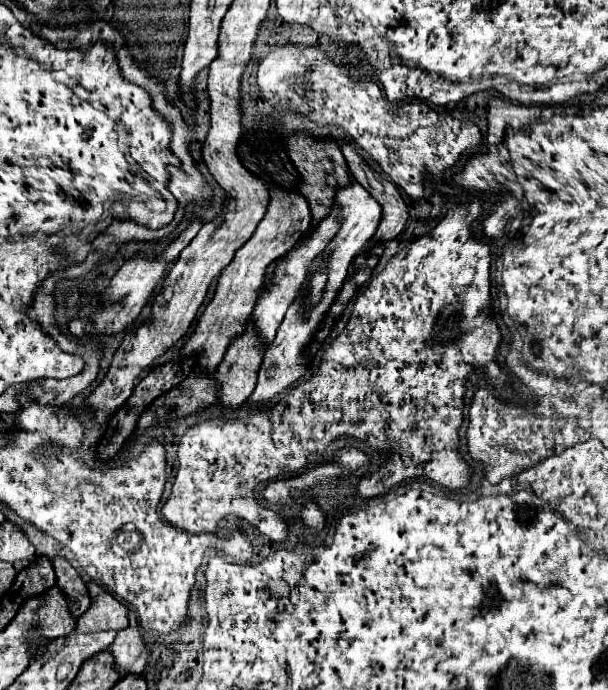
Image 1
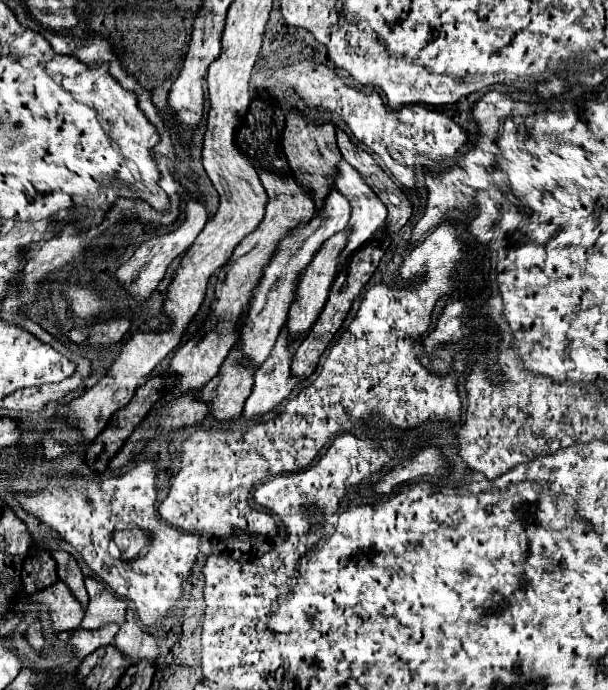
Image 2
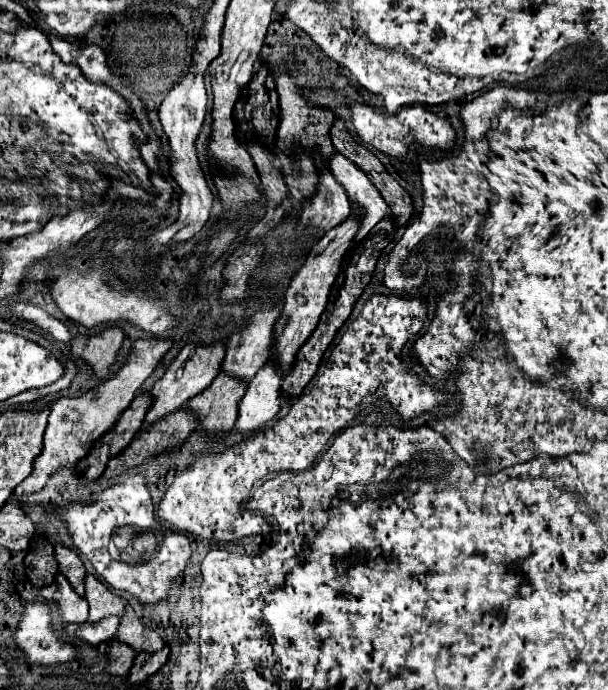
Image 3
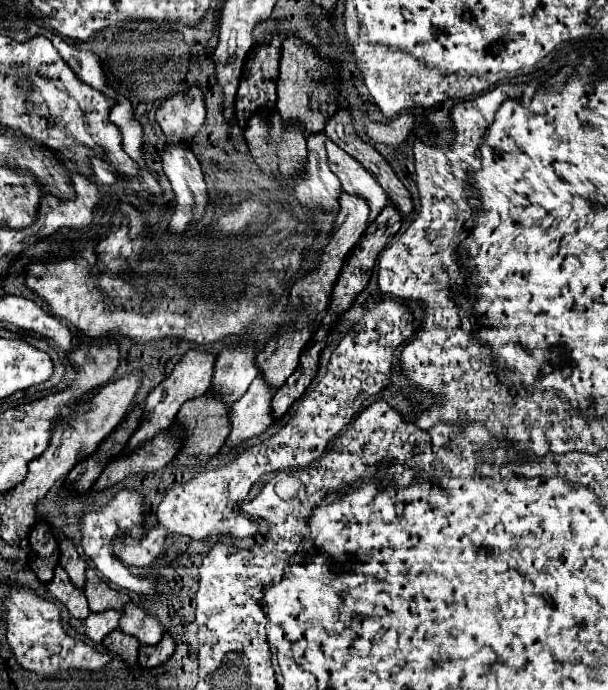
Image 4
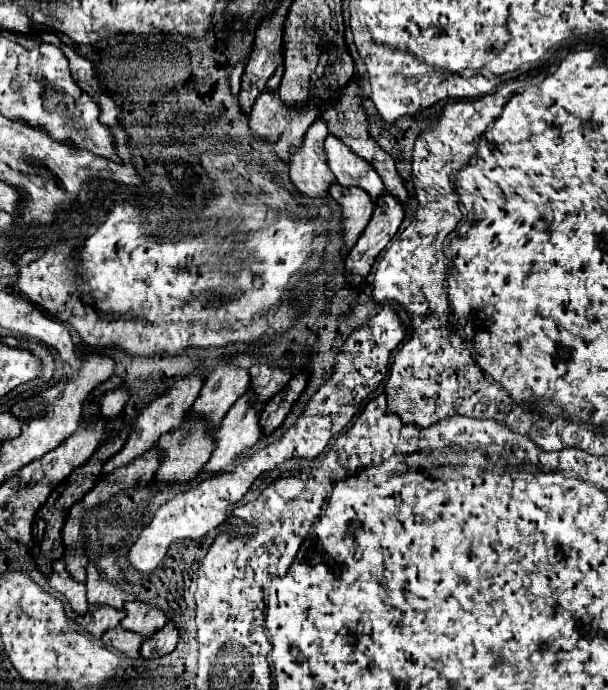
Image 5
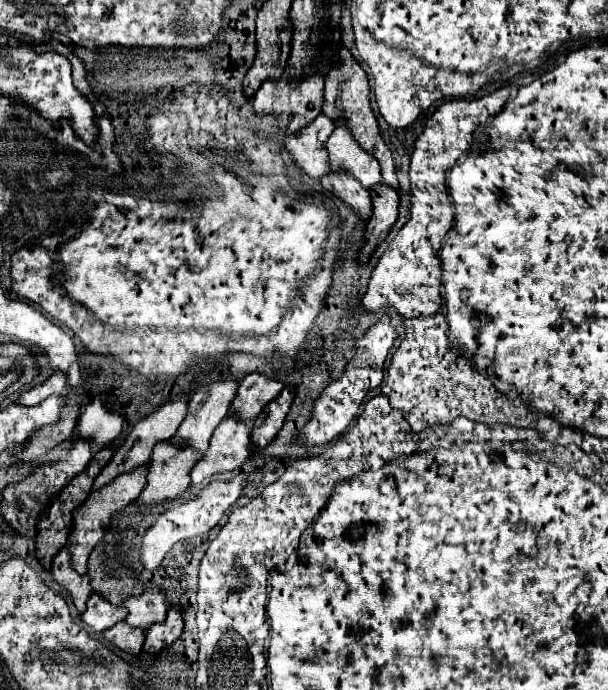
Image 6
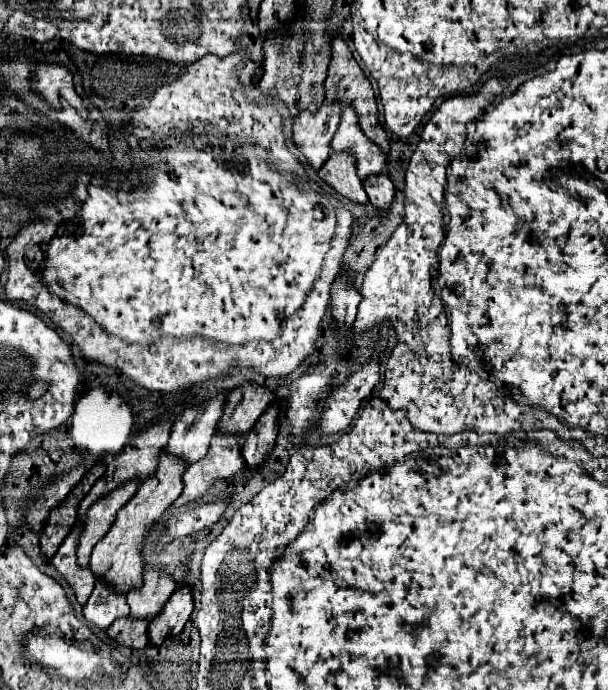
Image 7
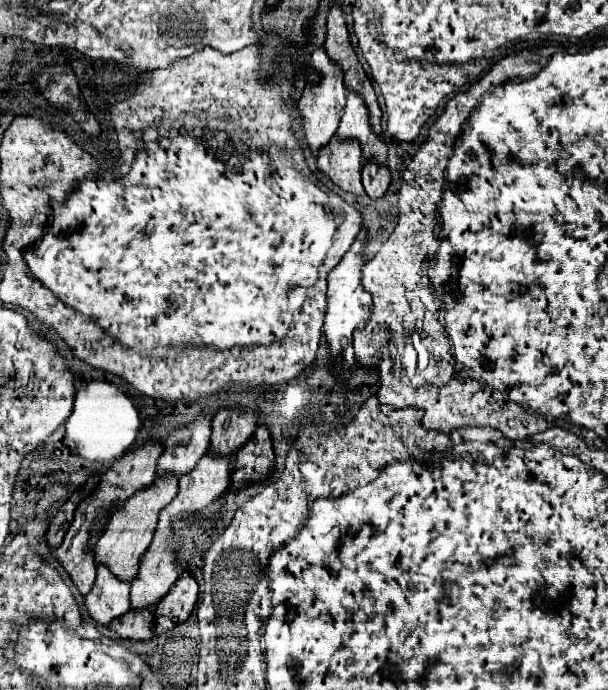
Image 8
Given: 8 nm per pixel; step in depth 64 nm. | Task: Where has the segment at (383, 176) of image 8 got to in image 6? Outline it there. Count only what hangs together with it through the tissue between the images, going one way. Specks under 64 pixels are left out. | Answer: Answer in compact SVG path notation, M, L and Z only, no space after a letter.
M384 182L380 186L376 186L370 194L372 194L374 214L366 224L366 234L364 234L366 246L358 252L358 258L356 258L360 264L366 264L370 260L370 256L374 254L376 246L386 240L388 232L396 224L398 206L400 206L400 196Z

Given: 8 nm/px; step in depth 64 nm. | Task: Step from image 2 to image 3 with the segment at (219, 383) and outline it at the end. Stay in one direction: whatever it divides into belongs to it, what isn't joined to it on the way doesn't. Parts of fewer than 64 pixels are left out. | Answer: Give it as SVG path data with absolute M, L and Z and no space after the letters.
M220 372L202 394L190 398L184 406L198 414L200 426L206 430L228 430L238 418L238 402L246 388L246 382Z

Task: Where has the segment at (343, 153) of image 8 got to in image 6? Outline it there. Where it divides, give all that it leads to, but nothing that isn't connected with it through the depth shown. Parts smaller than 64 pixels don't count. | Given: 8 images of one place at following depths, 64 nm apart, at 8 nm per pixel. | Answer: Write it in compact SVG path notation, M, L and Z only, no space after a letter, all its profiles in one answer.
M330 172L328 176L322 178L322 186L332 192L336 198L340 198L346 206L350 206L360 220L368 220L372 214L372 198L370 192L366 188L362 188L362 184L358 184L358 180L354 180L352 174L344 174L344 172Z

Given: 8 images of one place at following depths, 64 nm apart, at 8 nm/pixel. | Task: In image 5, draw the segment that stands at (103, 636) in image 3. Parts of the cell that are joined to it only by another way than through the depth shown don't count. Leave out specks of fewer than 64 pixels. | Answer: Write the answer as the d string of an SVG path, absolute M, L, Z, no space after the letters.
M90 606L84 616L84 630L100 638L106 630L116 628L122 618L124 618L122 610L114 610L110 606Z

